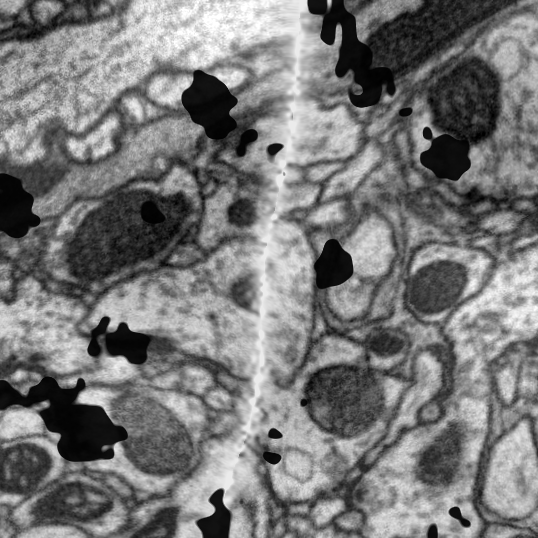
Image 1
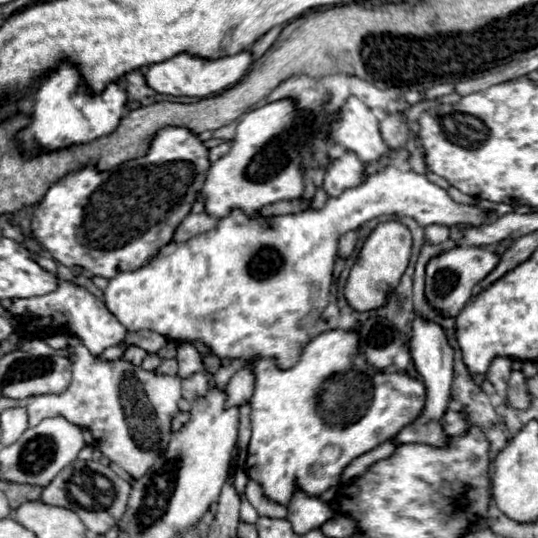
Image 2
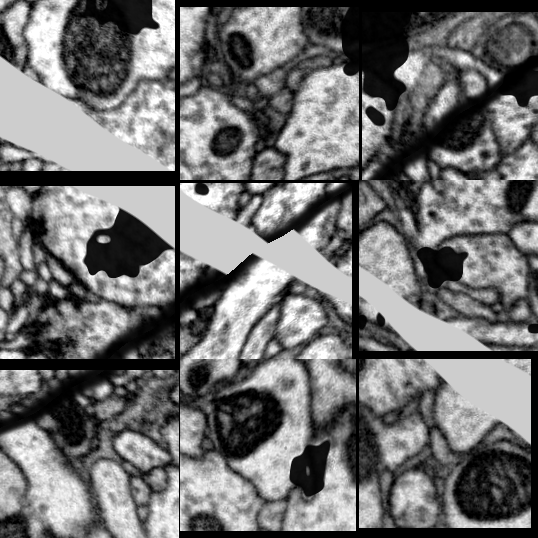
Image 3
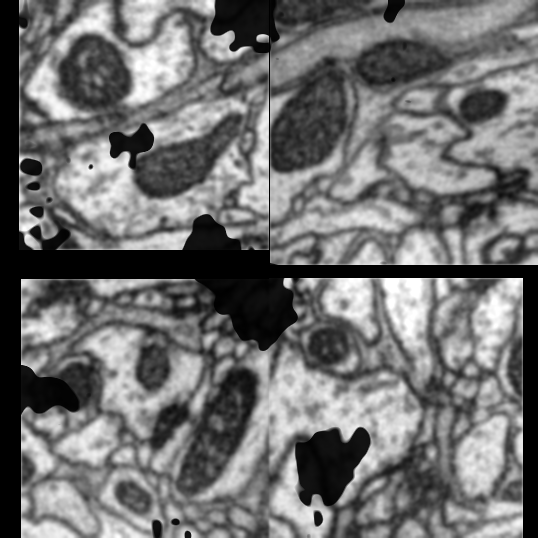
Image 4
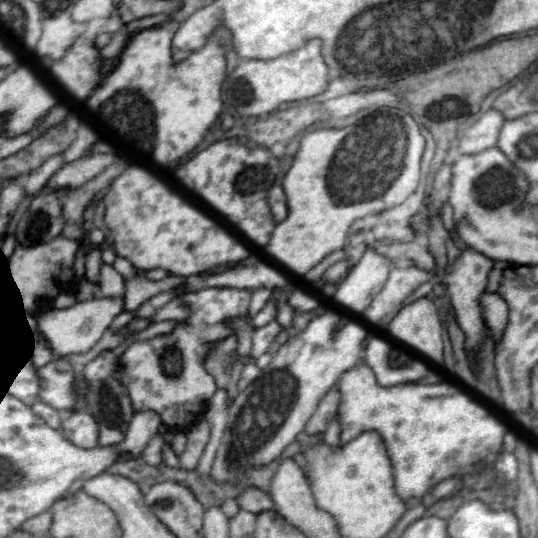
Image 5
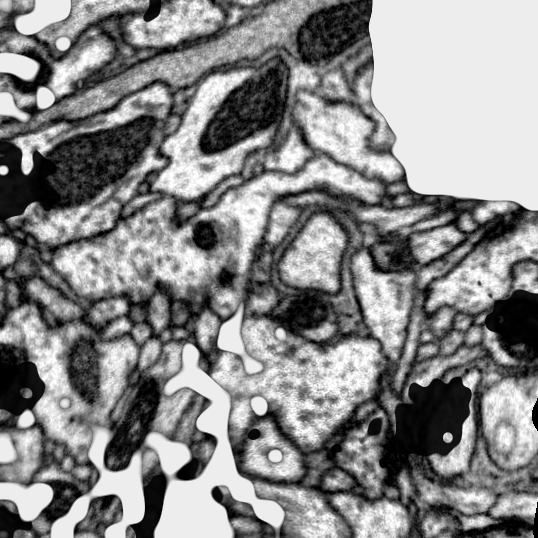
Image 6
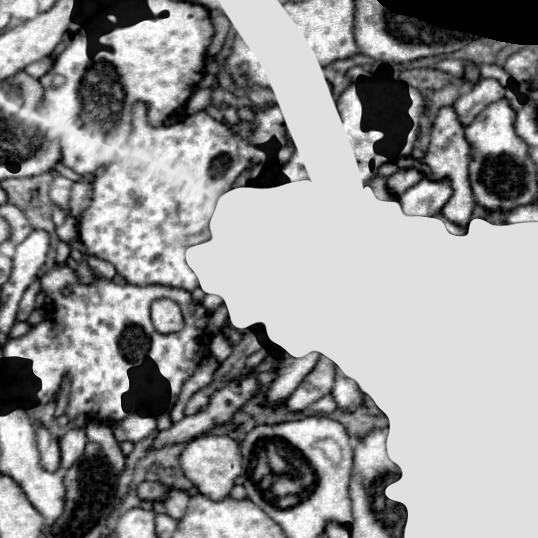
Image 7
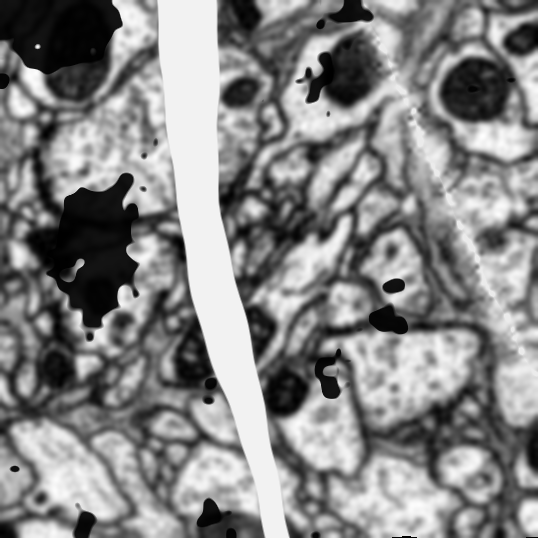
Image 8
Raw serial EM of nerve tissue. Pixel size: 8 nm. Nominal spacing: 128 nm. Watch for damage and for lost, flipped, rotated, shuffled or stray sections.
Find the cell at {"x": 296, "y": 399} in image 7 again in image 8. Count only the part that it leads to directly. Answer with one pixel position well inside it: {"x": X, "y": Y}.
{"x": 308, "y": 321}

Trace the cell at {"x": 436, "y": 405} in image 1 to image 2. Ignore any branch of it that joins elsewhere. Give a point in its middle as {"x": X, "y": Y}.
{"x": 454, "y": 424}

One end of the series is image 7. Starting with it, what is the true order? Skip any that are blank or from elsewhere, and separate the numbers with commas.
7, 3, 8, 5, 4, 6, 2, 1

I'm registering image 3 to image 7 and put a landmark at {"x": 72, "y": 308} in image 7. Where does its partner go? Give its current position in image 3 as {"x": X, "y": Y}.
{"x": 50, "y": 316}

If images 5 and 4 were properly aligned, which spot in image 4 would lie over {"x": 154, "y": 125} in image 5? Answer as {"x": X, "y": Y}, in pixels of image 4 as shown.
{"x": 131, "y": 63}

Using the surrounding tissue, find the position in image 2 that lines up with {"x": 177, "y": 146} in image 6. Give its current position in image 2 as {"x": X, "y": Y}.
{"x": 232, "y": 169}

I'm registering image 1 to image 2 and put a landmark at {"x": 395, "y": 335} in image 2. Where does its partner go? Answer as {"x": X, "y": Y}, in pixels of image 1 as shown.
{"x": 392, "y": 339}

